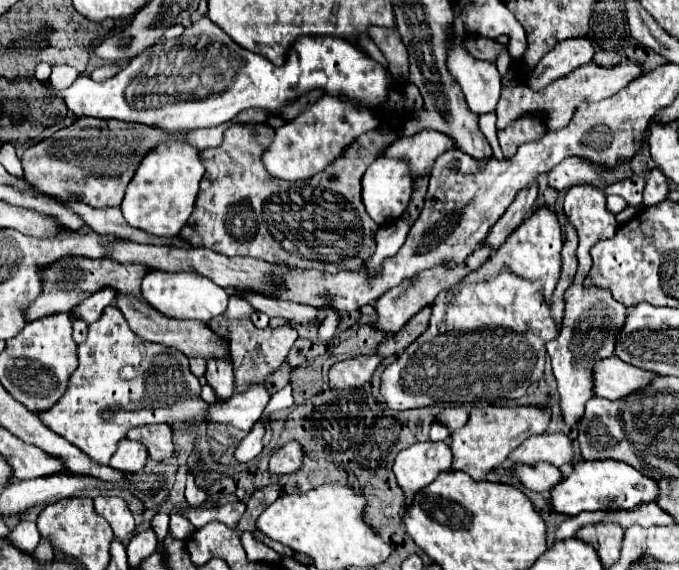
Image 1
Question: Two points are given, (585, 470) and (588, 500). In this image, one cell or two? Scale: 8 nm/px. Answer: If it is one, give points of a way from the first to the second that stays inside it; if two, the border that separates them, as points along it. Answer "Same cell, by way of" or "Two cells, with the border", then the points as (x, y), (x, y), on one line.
Same cell, by way of (592, 485)

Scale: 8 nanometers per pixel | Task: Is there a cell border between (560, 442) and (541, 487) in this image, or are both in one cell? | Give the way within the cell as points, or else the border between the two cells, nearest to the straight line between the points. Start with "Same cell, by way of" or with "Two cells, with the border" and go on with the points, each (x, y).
Two cells, with the border (514, 464), (536, 465), (536, 463), (548, 462), (549, 464), (555, 465), (557, 468), (564, 469)

